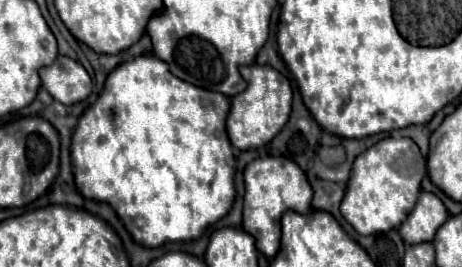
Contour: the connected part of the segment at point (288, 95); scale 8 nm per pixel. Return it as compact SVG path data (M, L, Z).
M256 63L244 65L240 73L248 81L248 87L230 99L226 131L230 143L244 151L266 145L286 125L292 109L292 87L288 77L284 77L280 71L272 69L270 65L256 65Z

